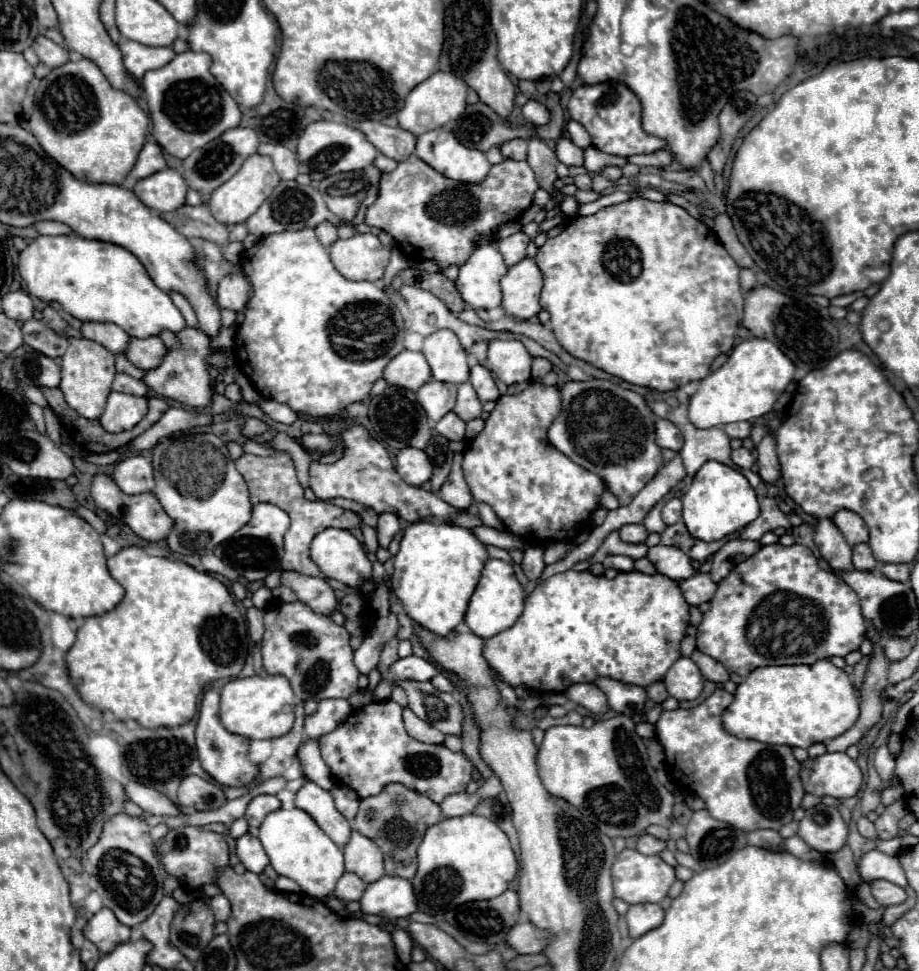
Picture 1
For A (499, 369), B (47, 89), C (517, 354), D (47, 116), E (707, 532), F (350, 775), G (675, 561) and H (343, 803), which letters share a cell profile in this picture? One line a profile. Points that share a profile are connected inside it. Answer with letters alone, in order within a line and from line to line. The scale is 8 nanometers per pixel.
A C
B D
E
F
G
H

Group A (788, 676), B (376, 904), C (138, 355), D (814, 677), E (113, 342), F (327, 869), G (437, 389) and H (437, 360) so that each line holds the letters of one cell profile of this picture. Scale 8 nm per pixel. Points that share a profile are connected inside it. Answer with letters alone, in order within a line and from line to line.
A D
B
C
E
F
G
H

